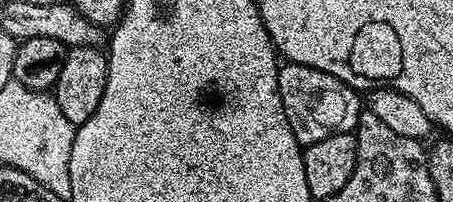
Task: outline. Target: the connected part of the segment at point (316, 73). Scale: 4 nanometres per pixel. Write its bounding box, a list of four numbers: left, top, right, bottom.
[277,62,363,146]

